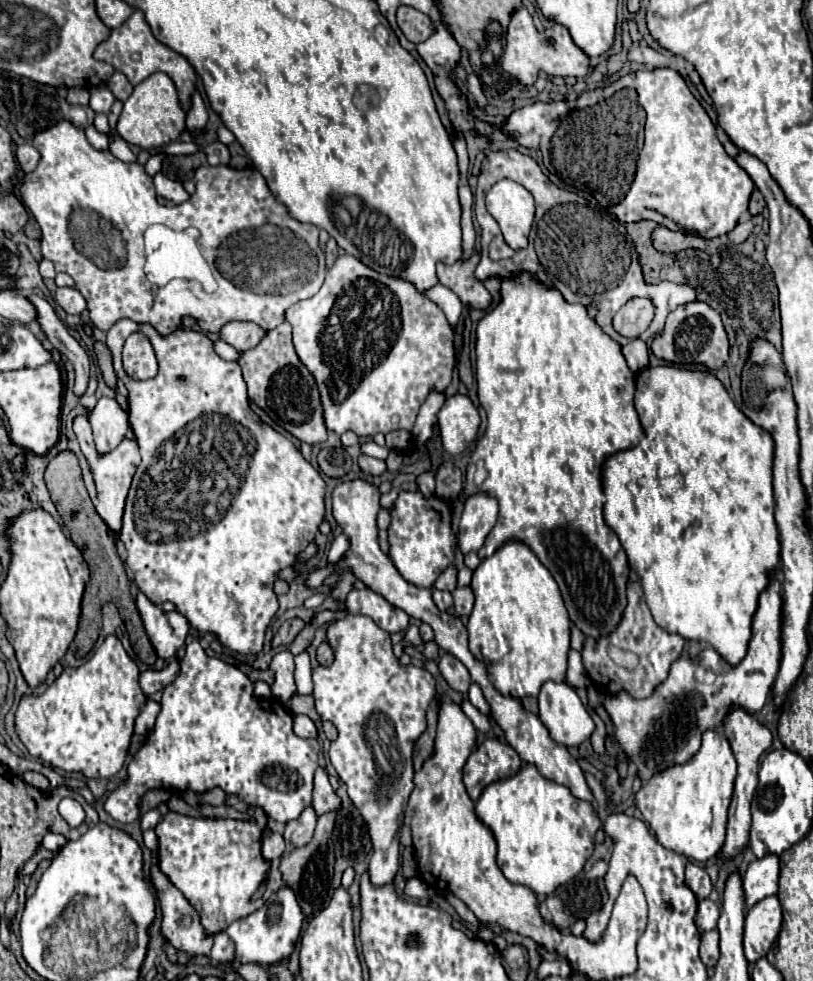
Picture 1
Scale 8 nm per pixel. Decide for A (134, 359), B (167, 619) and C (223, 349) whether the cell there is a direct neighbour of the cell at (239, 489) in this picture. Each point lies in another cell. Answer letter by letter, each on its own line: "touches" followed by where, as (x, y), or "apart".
A: touches (154, 355)
B: touches (148, 598)
C: touches (218, 354)

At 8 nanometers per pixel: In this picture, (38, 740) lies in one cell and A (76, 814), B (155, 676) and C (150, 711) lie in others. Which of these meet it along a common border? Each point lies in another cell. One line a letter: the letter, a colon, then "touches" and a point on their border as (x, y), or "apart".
A: apart
B: touches (140, 686)
C: touches (138, 714)

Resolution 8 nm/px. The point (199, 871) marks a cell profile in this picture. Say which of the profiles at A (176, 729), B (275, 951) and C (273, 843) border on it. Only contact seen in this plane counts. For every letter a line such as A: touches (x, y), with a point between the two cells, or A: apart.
A: touches (259, 807)
B: touches (245, 915)
C: touches (261, 850)

